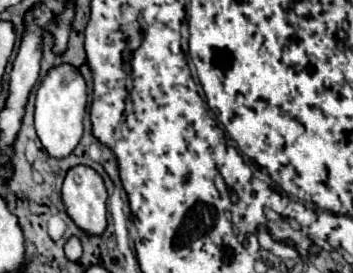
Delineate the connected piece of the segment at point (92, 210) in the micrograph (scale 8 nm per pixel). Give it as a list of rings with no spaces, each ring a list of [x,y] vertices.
[[[86,165],[70,167],[62,185],[62,199],[72,221],[86,233],[106,229],[106,185],[102,177]]]

